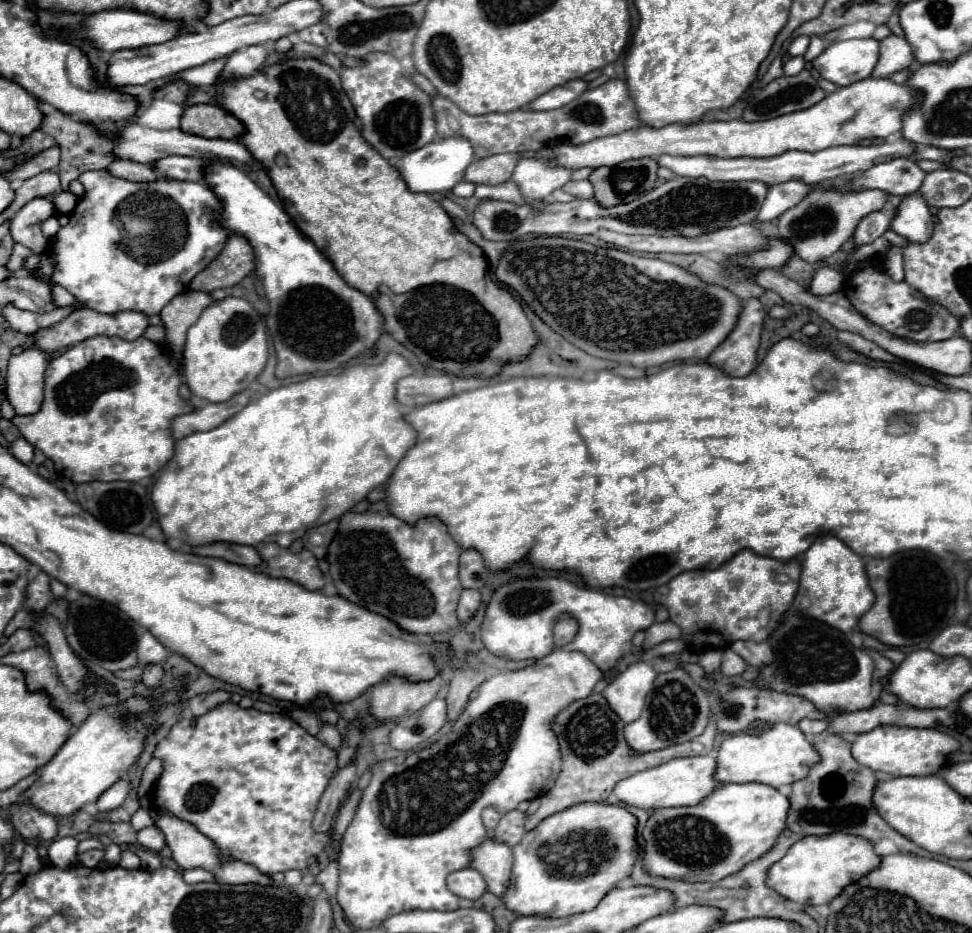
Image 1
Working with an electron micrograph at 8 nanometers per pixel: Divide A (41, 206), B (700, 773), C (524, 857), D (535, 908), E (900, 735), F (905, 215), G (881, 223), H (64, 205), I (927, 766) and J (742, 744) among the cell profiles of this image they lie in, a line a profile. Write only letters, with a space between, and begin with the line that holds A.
A
B
C D
E I
F
G
H
J

